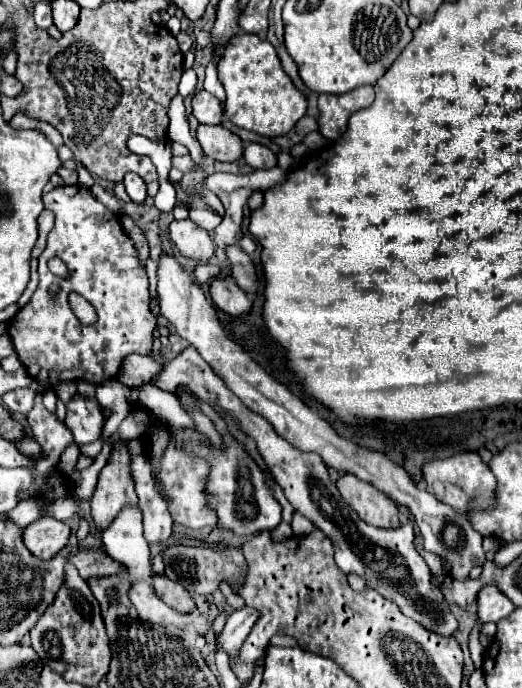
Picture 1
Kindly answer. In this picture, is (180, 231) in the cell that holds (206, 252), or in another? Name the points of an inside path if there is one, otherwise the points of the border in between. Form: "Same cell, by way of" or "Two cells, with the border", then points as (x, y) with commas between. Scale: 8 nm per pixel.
Same cell, by way of (196, 237)

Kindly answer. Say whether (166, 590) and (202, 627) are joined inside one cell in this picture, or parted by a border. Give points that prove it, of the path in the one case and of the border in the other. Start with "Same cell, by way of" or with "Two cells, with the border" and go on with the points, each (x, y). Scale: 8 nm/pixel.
Two cells, with the border (150, 581), (157, 596), (171, 608), (182, 613), (192, 612), (197, 609)

